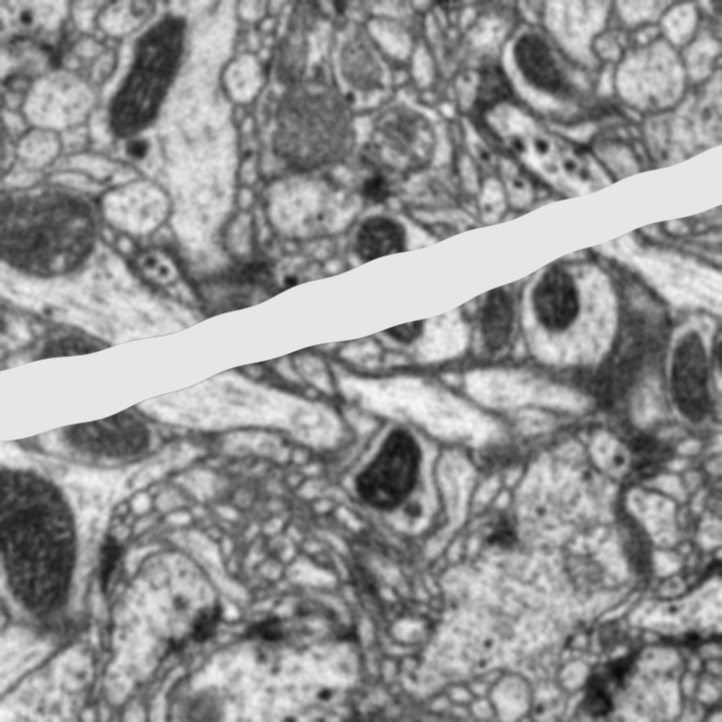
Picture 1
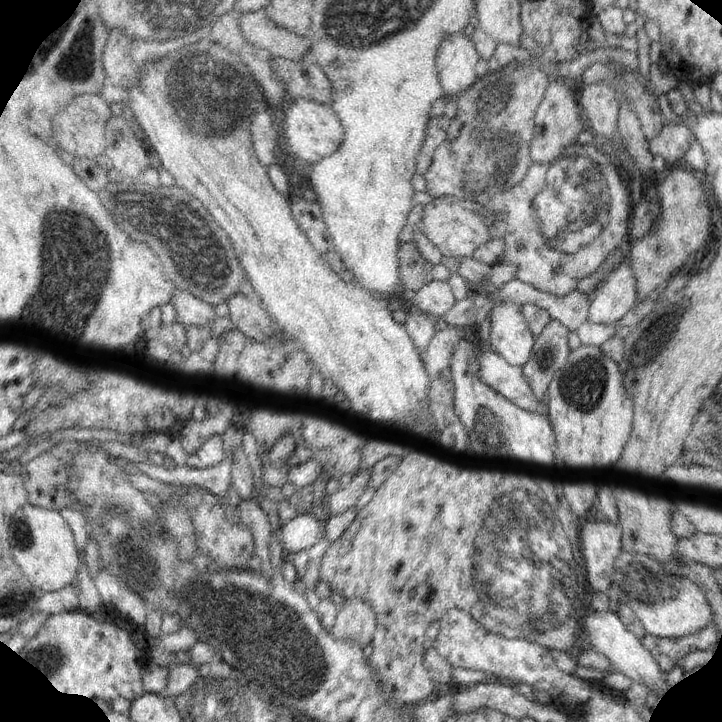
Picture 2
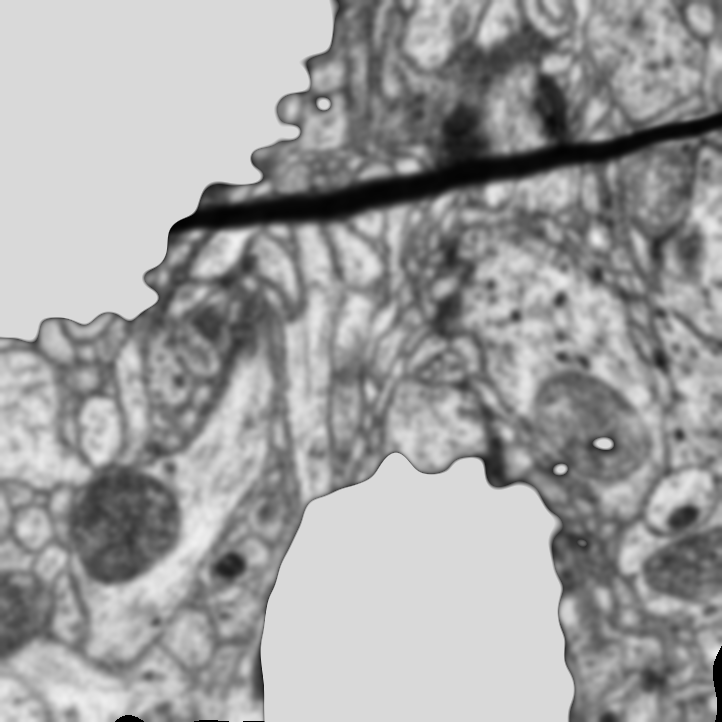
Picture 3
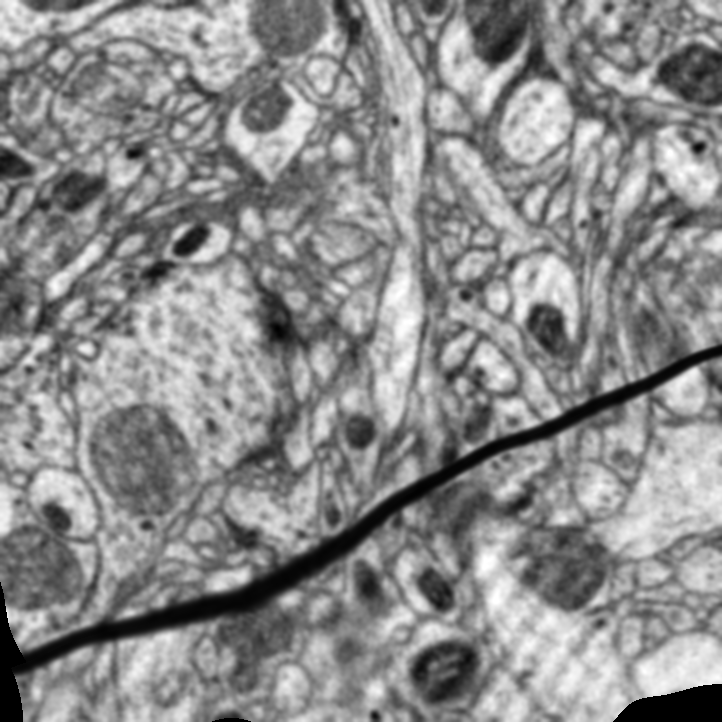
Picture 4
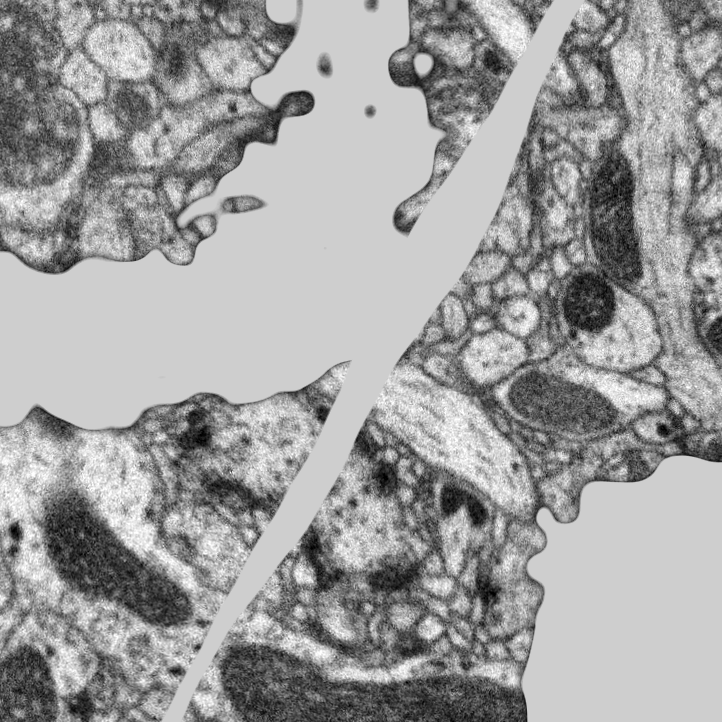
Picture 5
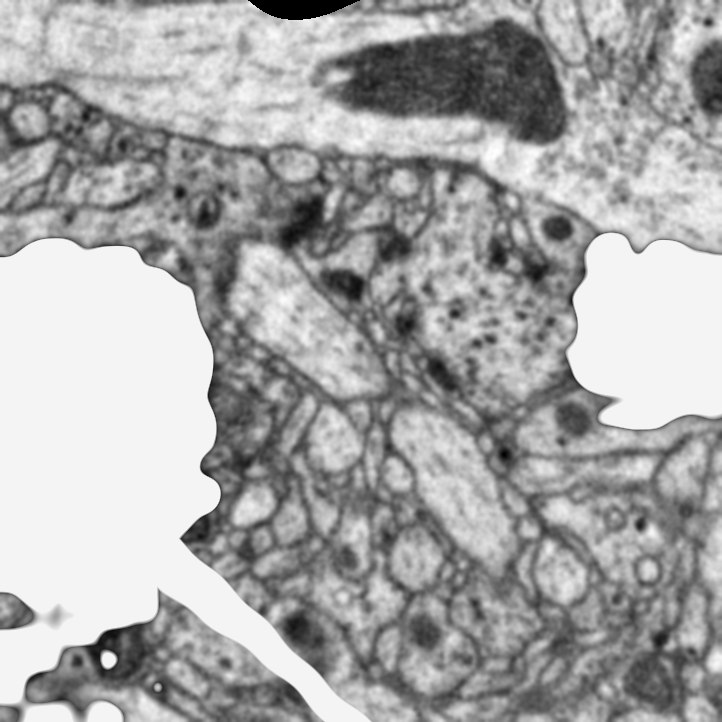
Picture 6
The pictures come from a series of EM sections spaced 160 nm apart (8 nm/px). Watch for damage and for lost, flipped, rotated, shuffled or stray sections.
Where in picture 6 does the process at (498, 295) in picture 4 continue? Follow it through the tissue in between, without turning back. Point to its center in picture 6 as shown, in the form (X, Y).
(396, 477)

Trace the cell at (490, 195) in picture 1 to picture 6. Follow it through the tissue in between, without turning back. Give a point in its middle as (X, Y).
(185, 679)

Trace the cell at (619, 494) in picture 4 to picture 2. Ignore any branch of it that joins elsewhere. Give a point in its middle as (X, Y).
(315, 131)

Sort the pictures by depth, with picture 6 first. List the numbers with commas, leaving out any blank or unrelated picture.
6, 5, 2, 1, 3, 4

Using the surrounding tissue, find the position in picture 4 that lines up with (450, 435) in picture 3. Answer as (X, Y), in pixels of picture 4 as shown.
(261, 526)

